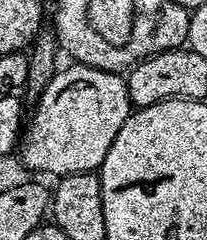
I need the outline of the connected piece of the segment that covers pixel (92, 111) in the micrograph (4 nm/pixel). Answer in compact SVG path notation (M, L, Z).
M70 63L70 66L59 68L54 74L52 83L44 87L38 104L33 106L31 115L24 125L20 137L20 154L22 161L32 172L51 173L54 179L67 177L73 173L93 173L101 170L104 155L112 147L112 139L120 135L120 127L130 117L132 106L130 92L126 86L126 77L121 72L109 73L106 69L93 69L87 65Z

